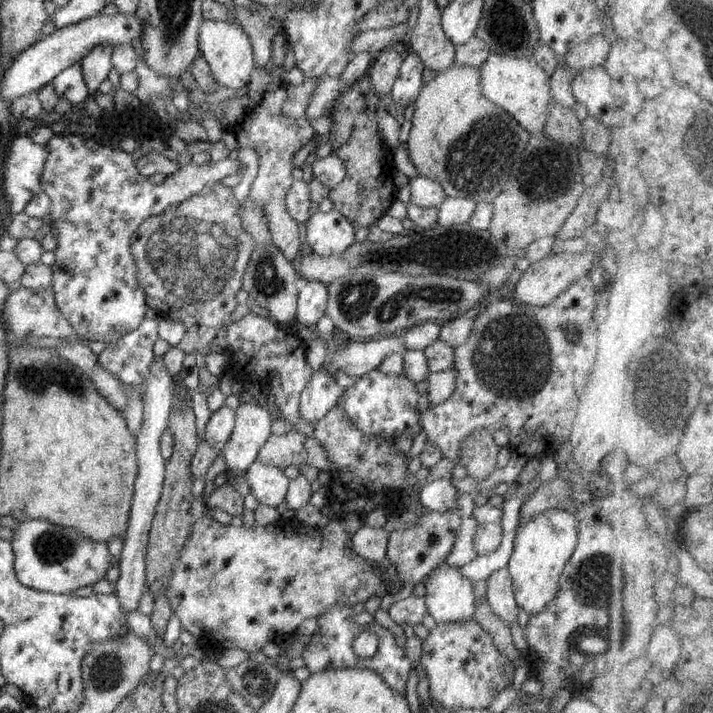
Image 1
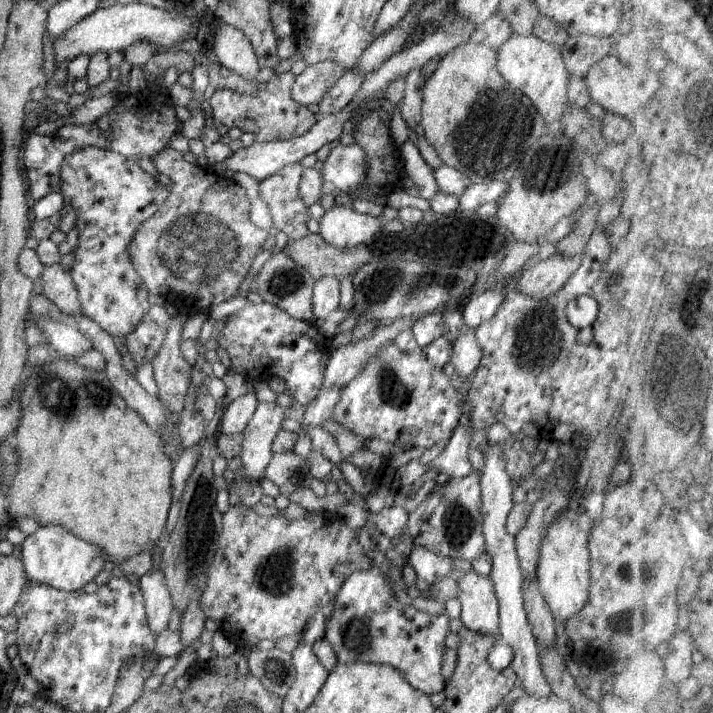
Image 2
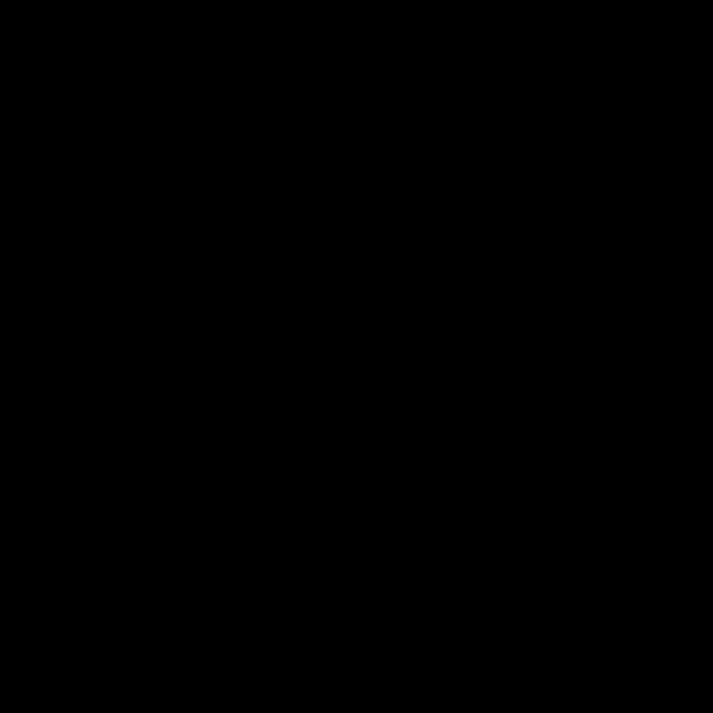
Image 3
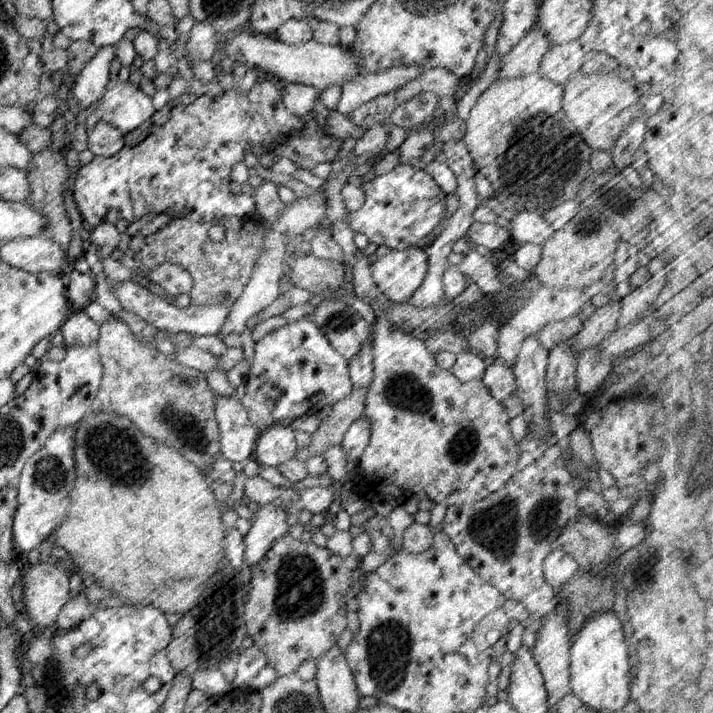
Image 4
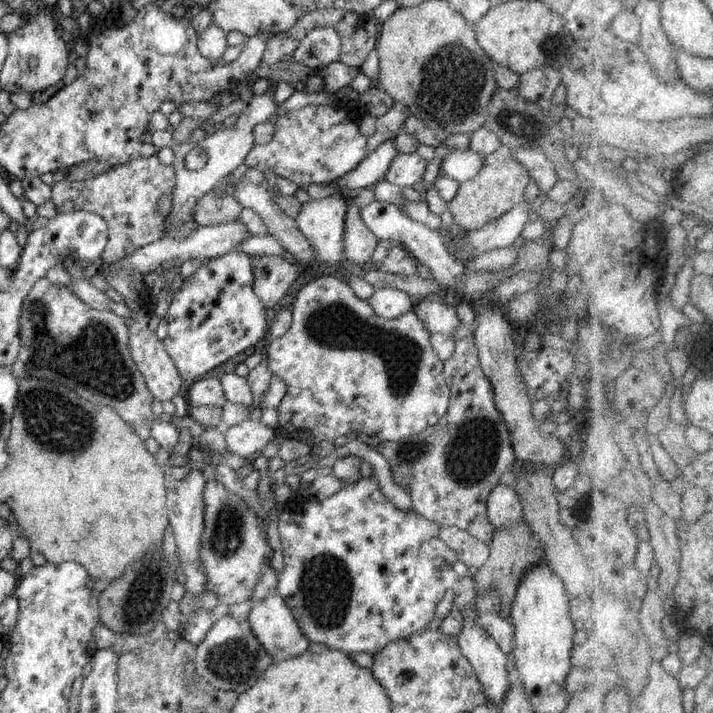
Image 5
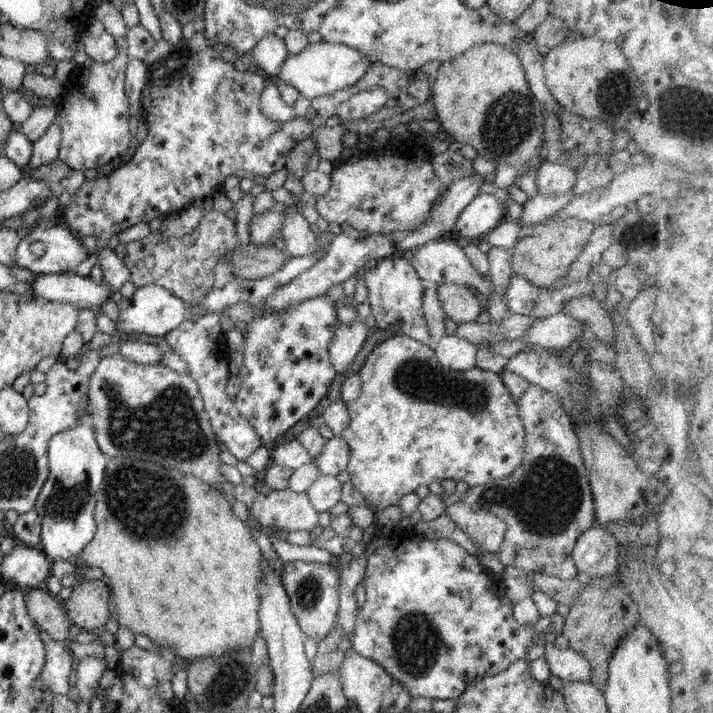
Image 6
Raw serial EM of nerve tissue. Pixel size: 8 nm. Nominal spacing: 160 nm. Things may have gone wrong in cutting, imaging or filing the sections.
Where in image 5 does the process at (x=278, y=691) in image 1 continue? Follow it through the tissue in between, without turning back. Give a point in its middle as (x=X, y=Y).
(x=270, y=621)

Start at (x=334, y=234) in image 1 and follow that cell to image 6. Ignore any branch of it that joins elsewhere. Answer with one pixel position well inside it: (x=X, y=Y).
(x=395, y=289)

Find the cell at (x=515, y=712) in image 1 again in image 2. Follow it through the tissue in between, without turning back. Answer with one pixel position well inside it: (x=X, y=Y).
(x=507, y=576)

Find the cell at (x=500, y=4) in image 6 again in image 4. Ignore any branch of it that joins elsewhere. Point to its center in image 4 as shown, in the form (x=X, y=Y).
(x=524, y=60)

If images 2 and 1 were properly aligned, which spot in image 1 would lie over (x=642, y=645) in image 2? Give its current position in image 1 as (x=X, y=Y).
(x=620, y=662)

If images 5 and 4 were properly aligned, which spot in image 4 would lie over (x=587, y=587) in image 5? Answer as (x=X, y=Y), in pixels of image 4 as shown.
(x=651, y=659)

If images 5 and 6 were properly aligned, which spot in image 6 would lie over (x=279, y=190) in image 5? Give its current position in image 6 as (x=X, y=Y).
(x=344, y=247)

